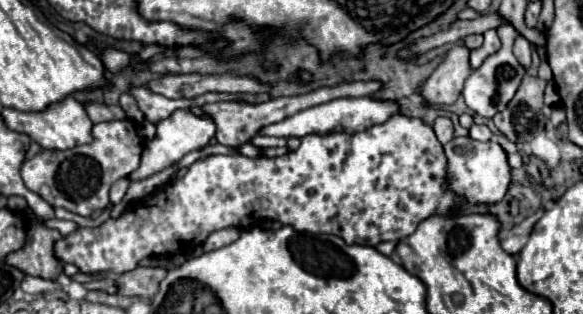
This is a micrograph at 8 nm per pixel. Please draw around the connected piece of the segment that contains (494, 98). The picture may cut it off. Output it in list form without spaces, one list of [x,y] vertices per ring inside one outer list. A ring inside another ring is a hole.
[[[503,24],[503,26],[497,28],[497,34],[501,38],[501,50],[495,52],[491,58],[487,58],[481,68],[473,70],[469,74],[469,78],[465,80],[465,86],[463,86],[465,104],[475,114],[479,114],[483,118],[493,118],[497,112],[501,112],[511,102],[511,98],[515,96],[515,92],[517,92],[517,88],[519,88],[519,84],[521,84],[521,80],[525,76],[525,68],[517,62],[517,58],[511,52],[513,38],[515,38],[517,30],[511,24]]]

